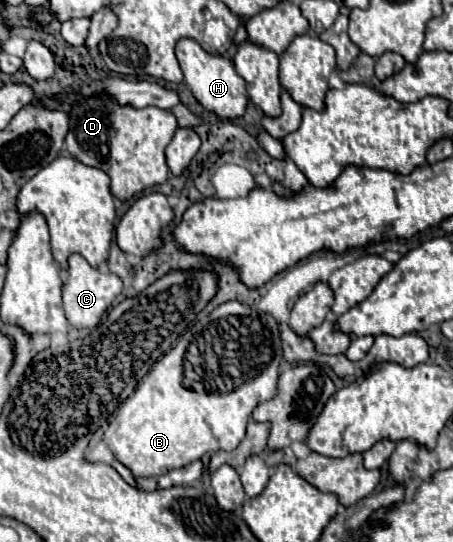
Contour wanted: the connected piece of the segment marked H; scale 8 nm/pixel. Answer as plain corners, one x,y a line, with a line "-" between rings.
181,39
177,43
177,59
179,59
181,71
185,75
185,85
191,89
193,97
207,111
213,111
217,117
229,119
229,121
243,117
247,101
249,101
247,89
245,89
245,79
235,71
233,63
229,59
223,59
219,55
209,55
193,39

